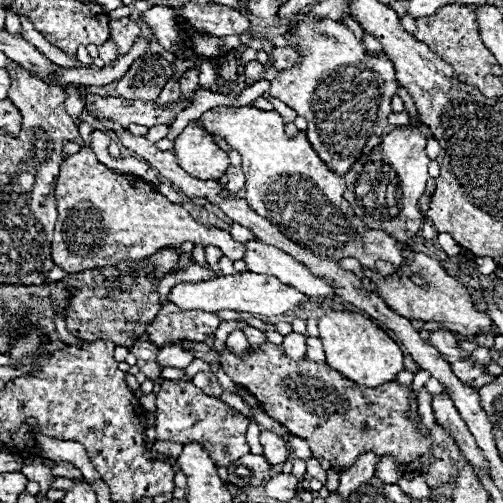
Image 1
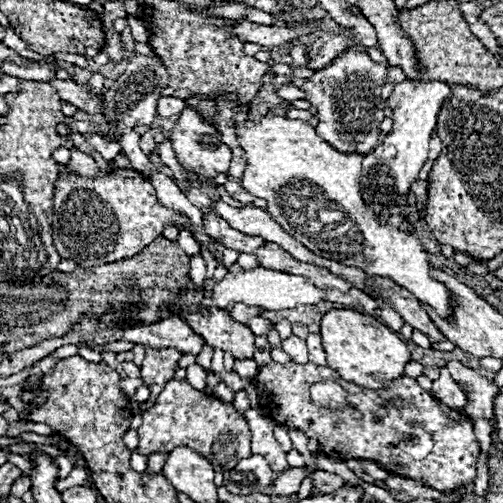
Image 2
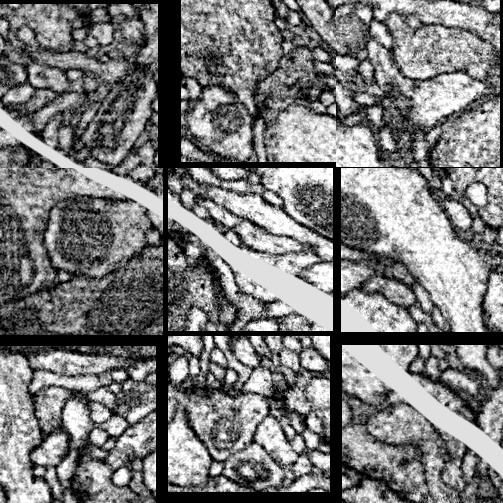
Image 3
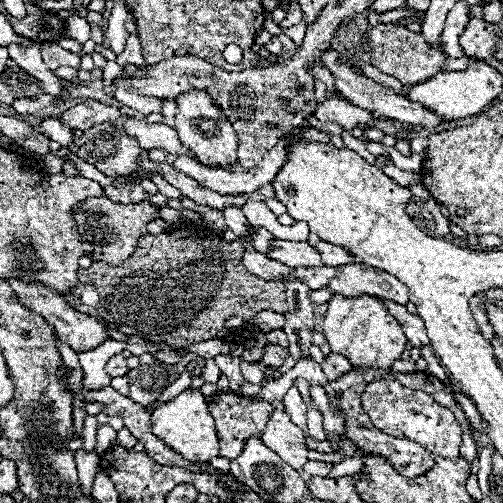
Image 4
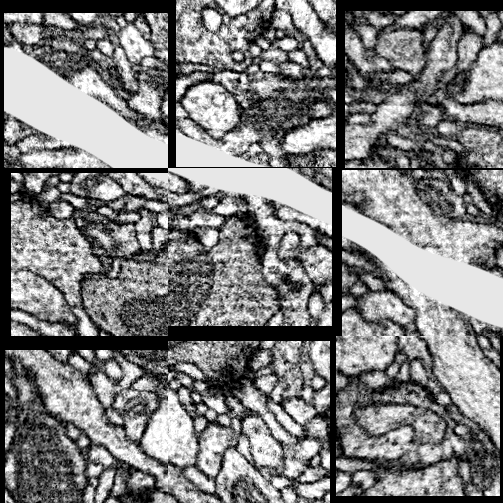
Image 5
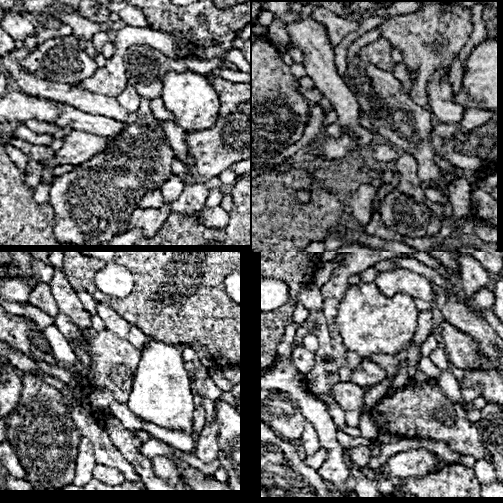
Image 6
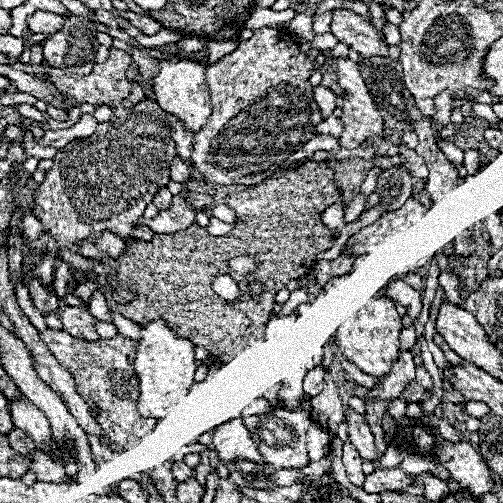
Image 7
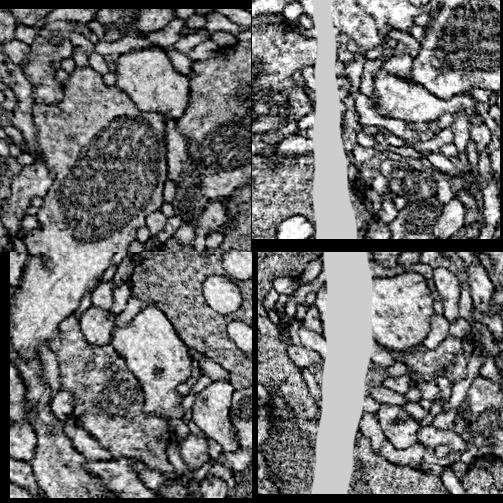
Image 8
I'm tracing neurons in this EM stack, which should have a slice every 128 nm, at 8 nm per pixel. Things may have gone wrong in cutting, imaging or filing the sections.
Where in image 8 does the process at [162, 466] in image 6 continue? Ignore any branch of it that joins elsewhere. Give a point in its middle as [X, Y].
[195, 450]

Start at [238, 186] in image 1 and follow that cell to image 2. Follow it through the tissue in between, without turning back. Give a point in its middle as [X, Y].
[205, 59]

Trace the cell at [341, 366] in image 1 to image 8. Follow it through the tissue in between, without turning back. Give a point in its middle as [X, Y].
[397, 308]

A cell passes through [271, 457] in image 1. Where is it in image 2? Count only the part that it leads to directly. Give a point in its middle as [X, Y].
[262, 442]

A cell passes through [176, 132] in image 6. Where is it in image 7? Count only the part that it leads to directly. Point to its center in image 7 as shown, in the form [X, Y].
[182, 171]

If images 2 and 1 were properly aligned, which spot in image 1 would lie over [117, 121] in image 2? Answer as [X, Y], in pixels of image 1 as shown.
[121, 123]

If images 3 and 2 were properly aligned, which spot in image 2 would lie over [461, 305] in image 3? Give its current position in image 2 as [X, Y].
[449, 324]

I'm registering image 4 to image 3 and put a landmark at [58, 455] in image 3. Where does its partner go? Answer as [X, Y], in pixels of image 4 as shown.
[75, 432]

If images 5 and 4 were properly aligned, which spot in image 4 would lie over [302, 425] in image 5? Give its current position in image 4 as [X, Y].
[323, 397]

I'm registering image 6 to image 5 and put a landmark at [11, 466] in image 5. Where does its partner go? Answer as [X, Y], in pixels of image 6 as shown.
[5, 418]

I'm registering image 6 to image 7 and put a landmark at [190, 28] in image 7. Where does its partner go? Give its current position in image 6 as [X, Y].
[185, 14]

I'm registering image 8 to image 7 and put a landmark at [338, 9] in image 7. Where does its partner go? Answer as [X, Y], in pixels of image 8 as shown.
[346, 7]

